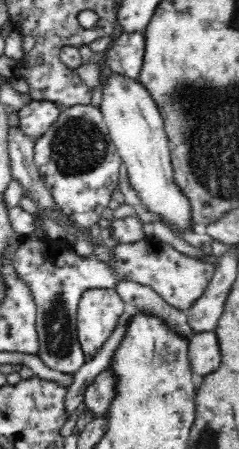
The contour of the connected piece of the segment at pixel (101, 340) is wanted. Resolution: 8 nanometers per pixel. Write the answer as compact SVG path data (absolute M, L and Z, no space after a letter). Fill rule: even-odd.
M91 286L82 291L77 309L77 333L86 358L92 358L115 331L125 307L115 288Z

